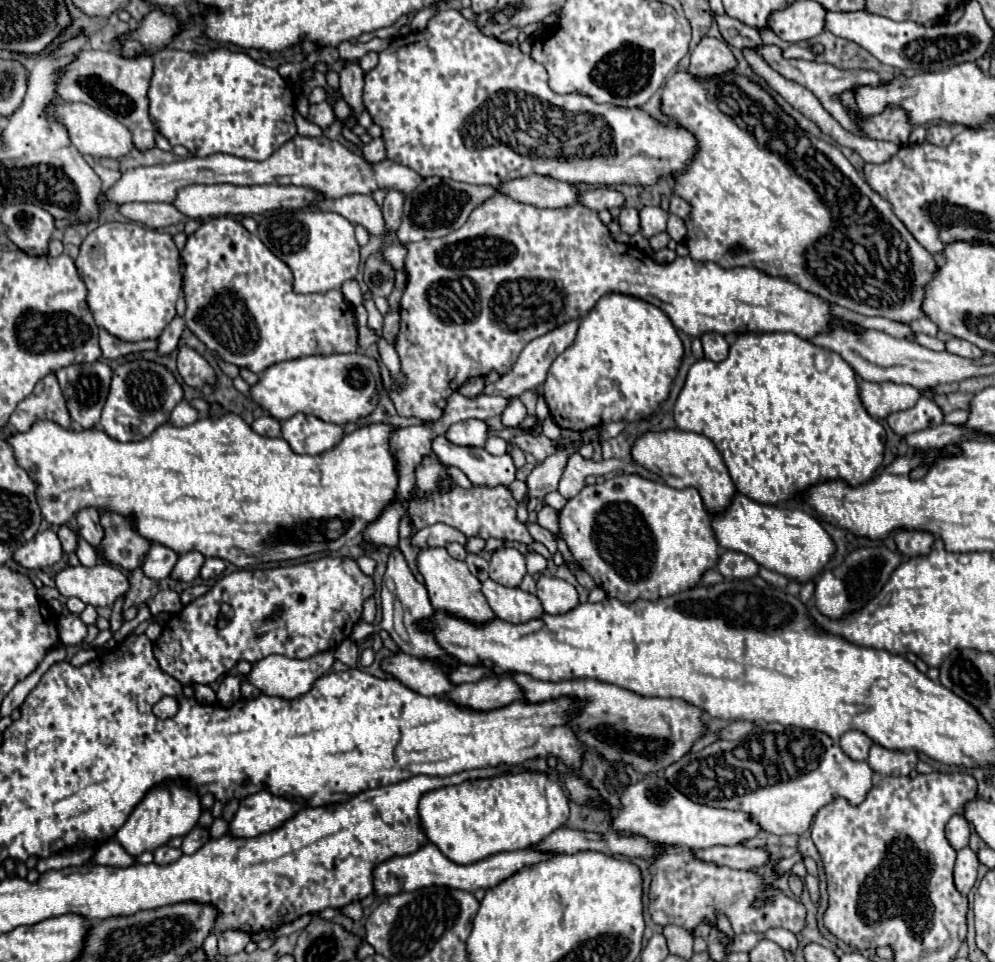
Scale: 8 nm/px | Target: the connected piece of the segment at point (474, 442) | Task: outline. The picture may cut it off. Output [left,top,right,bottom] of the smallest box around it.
[444,420,488,446]

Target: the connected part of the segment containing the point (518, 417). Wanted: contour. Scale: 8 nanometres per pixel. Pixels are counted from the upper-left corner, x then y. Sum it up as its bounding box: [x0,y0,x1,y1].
[502,398,526,426]

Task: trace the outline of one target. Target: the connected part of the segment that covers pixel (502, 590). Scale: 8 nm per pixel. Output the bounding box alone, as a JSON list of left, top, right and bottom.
[482,578,542,624]

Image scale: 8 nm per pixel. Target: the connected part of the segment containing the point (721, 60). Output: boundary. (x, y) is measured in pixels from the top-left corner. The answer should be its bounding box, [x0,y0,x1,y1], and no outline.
[690,36,736,78]

